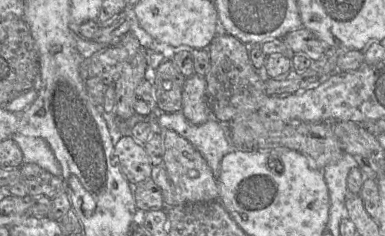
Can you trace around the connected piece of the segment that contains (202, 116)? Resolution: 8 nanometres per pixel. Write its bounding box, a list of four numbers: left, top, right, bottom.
[182,74,211,125]

